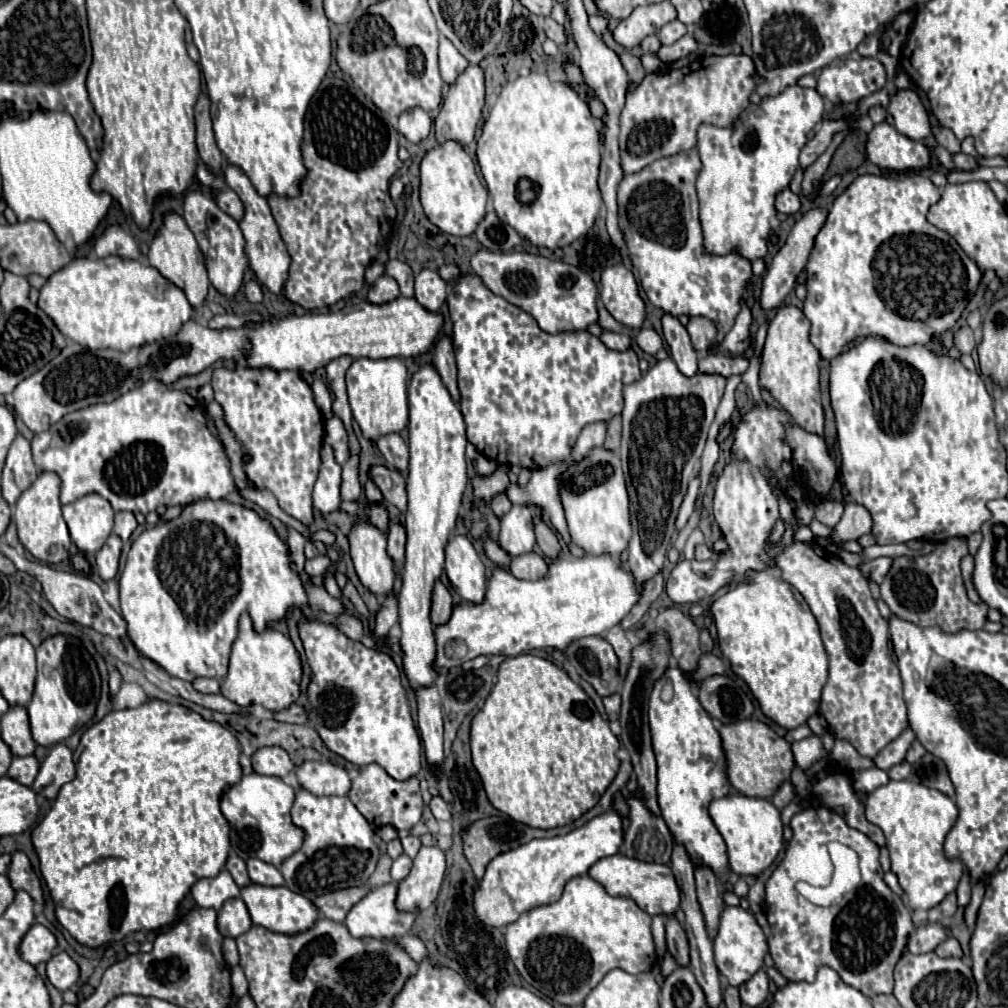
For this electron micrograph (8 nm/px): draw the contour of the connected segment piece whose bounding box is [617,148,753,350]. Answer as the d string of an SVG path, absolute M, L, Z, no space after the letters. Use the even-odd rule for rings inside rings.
M691 148L659 158L641 172L623 176L617 192L619 226L649 302L667 314L711 318L711 322L719 326L719 338L711 342L711 350L717 350L735 324L753 272L751 262L737 250L725 256L707 254L703 250L703 230L695 192L699 172L701 160L697 150Z

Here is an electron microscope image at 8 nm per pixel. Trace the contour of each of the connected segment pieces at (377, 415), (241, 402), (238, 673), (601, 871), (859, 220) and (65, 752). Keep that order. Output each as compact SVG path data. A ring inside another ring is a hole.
M399 358L353 360L351 368L347 370L347 394L353 418L357 420L365 438L377 440L383 434L401 432L407 426L407 368Z
M217 368L213 372L211 386L215 390L215 402L223 410L225 424L241 444L241 454L249 456L249 462L243 464L249 482L257 490L269 490L277 498L285 514L289 514L291 518L299 520L305 526L311 526L315 520L311 492L321 468L321 446L323 446L323 424L325 424L321 410L315 406L311 386L297 372L291 370L273 372L273 370L249 370L249 368L235 368L235 370Z
M243 614L239 618L239 634L233 642L229 672L221 682L221 694L227 700L239 704L241 708L255 704L277 712L285 710L289 704L297 700L299 682L301 682L301 662L293 642L277 630L257 632L253 628L253 620L249 618L249 614Z
M615 854L615 856L601 858L599 862L595 862L587 874L593 880L597 880L599 884L603 884L611 896L629 896L639 904L639 908L643 908L651 916L657 916L657 914L659 916L675 916L677 910L681 908L679 906L681 904L679 902L679 886L675 882L675 876L669 866L649 864L649 862L635 860L635 858L627 858L623 854Z
M911 171L911 173L903 173L897 178L859 176L839 198L835 198L835 202L829 210L827 222L815 238L815 246L813 246L809 264L807 264L807 298L803 302L805 304L803 312L805 312L807 320L811 322L811 344L819 350L821 358L825 358L825 360L837 358L843 352L843 348L859 336L883 336L885 340L889 340L897 346L913 346L913 344L927 344L933 334L943 334L943 332L955 328L957 320L961 318L961 312L965 310L971 296L975 294L975 290L981 284L983 270L979 270L979 266L975 262L971 262L971 258L967 258L967 254L963 254L963 248L947 232L943 232L937 226L927 222L927 210L935 202L939 202L939 194L941 194L941 190L927 176Z
M55 744L45 756L39 774L33 782L33 788L47 800L55 800L59 788L71 782L73 778L75 778L75 762L71 750L65 744Z

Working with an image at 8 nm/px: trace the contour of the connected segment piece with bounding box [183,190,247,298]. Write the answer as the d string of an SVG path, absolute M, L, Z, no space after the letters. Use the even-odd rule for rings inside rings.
M189 190L185 194L185 206L183 206L183 218L189 226L189 230L195 234L195 240L201 248L201 252L207 256L207 272L209 272L209 280L211 284L225 296L233 296L243 280L243 272L247 270L247 256L243 252L245 248L245 240L241 234L241 228L237 224L235 218L231 218L229 214L225 214L223 210L219 210L219 206L215 204L215 200L201 192L201 190ZM213 250L215 256L211 258L207 252Z

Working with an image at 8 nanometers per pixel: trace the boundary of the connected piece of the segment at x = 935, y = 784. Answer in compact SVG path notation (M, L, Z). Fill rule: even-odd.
M925 754L919 762L915 762L911 766L911 774L909 774L909 780L913 782L919 782L927 788L935 788L943 794L947 794L951 800L955 800L955 790L953 790L953 784L949 780L949 774L947 774L947 768L945 764L935 758L933 754Z

